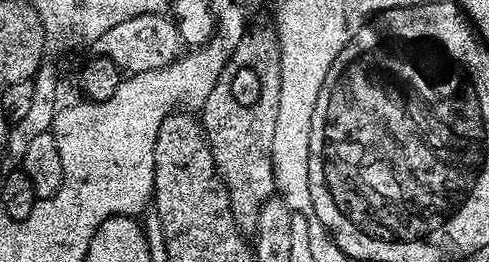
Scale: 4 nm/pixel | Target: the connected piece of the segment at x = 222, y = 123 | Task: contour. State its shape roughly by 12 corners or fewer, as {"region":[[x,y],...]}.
{"region":[[246,29],[199,110],[235,223],[275,193],[281,48]]}

